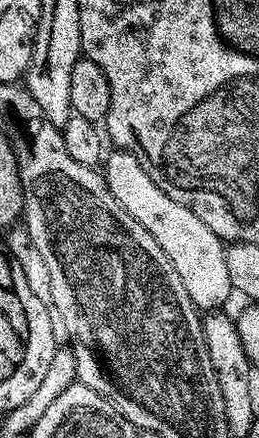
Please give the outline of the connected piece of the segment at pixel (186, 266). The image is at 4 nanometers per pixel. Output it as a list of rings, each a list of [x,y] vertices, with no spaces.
[[[115,149],[114,154],[107,153],[104,158],[104,177],[112,196],[120,200],[120,204],[132,216],[132,220],[140,223],[146,231],[160,244],[164,256],[172,260],[172,268],[180,272],[180,280],[184,280],[184,288],[194,305],[202,312],[214,312],[229,300],[232,295],[230,277],[228,276],[228,260],[226,246],[221,238],[196,216],[184,204],[176,204],[172,196],[168,196],[148,176],[148,172],[140,164],[140,160],[129,150]]]

